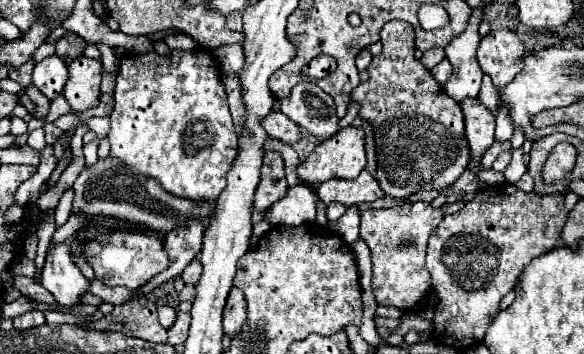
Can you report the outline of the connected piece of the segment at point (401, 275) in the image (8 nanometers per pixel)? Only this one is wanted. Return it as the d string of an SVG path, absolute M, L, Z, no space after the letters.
M423 201L403 203L389 209L367 209L361 213L361 239L371 251L373 293L379 305L393 305L407 313L421 309L431 289L431 275L425 267L427 241L441 219L443 209Z

